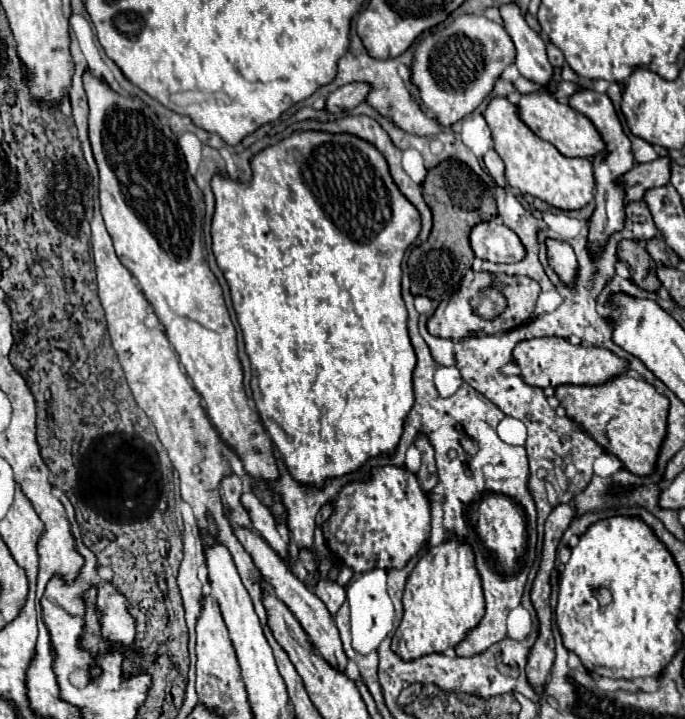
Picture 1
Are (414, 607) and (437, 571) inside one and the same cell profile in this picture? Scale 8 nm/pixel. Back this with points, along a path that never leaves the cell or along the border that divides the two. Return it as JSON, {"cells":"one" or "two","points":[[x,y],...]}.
{"cells":"one","points":[[435,590]]}

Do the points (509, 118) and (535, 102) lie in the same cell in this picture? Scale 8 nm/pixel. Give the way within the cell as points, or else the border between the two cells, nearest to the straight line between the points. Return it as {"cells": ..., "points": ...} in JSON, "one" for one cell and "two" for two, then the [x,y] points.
{"cells":"two","points":[[517,105],[519,115],[524,124],[527,124],[527,127],[535,135],[556,147],[561,155],[591,160]]}

